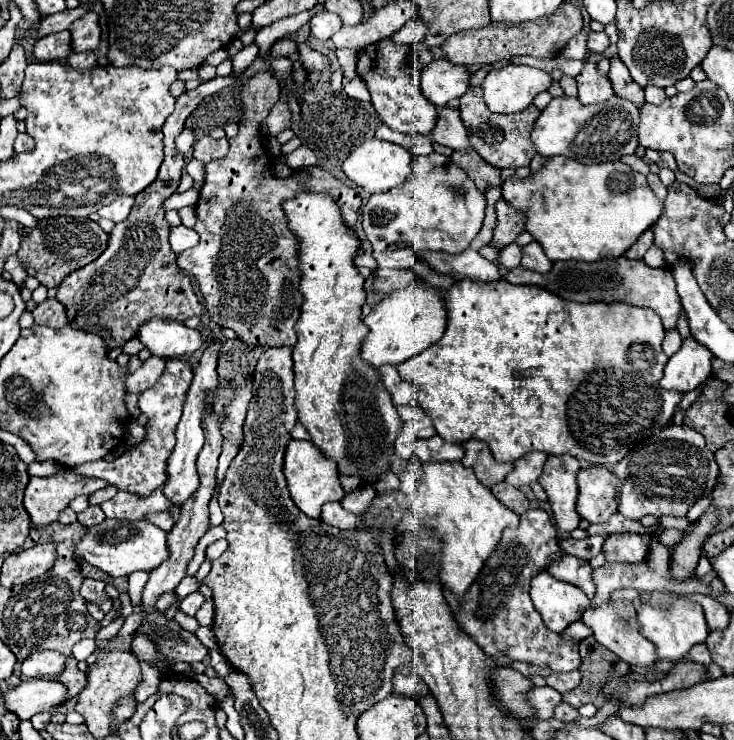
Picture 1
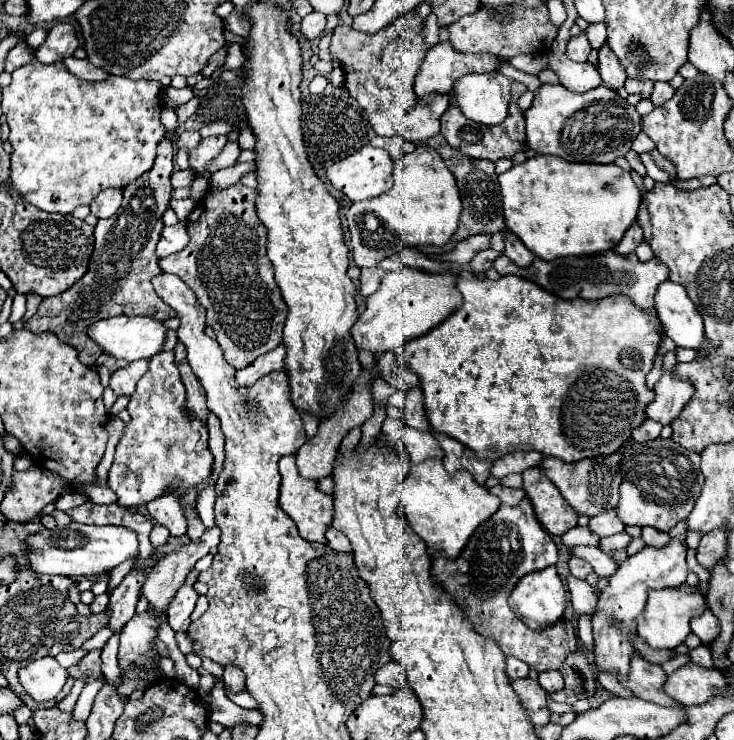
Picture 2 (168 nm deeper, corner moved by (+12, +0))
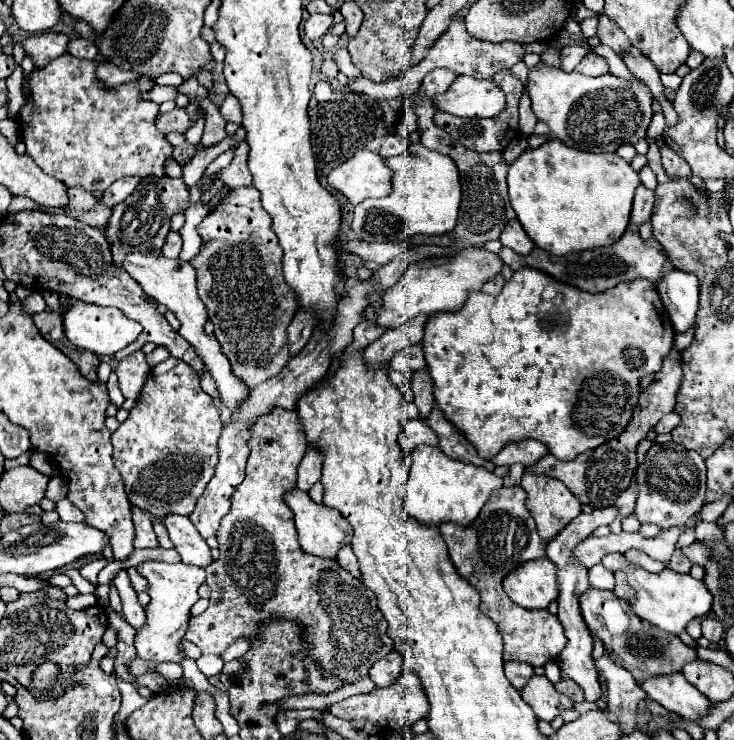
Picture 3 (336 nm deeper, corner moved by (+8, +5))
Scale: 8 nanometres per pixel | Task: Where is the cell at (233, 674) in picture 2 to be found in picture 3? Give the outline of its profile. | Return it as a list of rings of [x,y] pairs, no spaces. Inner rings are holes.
[[[240,637],[240,639],[236,639],[236,643],[232,643],[232,645],[222,653],[222,659],[228,663],[228,661],[238,659],[240,655],[244,655],[248,649],[250,649],[250,641],[248,641],[246,637]]]

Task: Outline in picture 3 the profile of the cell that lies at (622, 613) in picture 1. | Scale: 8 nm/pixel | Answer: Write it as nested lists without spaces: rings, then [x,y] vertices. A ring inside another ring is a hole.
[[[682,673],[652,677],[640,683],[640,687],[648,693],[650,699],[684,719],[702,719],[712,709],[712,703],[704,699],[704,695],[700,695],[700,691],[692,687]]]

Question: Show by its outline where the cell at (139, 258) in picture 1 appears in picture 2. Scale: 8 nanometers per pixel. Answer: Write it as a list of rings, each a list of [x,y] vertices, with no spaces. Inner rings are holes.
[[[168,138],[158,142],[158,154],[154,166],[144,172],[138,180],[124,188],[122,208],[116,216],[98,220],[94,228],[96,236],[96,250],[90,258],[88,272],[68,290],[56,296],[48,296],[38,306],[38,312],[26,320],[26,328],[32,332],[54,332],[66,344],[72,344],[78,350],[80,362],[86,366],[94,366],[100,358],[100,346],[88,336],[88,326],[96,320],[112,318],[118,314],[142,314],[142,316],[156,316],[158,320],[176,318],[178,314],[168,308],[154,292],[152,278],[160,276],[162,270],[158,266],[158,256],[154,252],[160,230],[162,230],[162,214],[168,208],[172,186],[172,158],[174,146]]]

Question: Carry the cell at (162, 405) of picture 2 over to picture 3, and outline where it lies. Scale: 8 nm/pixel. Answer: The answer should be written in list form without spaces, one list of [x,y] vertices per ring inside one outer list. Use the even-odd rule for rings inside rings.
[[[168,357],[150,369],[146,385],[130,411],[128,419],[120,425],[116,433],[112,433],[114,445],[114,467],[120,471],[128,501],[154,517],[164,517],[170,513],[190,515],[196,499],[202,495],[204,487],[214,475],[214,467],[218,463],[218,437],[222,431],[220,413],[212,403],[212,397],[200,389],[198,373],[188,367],[184,361]]]

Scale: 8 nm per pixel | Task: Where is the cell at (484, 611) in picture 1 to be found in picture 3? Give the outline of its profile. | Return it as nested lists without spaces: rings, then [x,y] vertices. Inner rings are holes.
[[[520,485],[502,487],[492,493],[480,515],[468,527],[456,523],[440,523],[440,533],[448,545],[450,559],[458,573],[480,591],[482,613],[498,625],[504,641],[504,661],[544,665],[556,659],[568,643],[568,639],[564,639],[560,621],[548,611],[528,611],[518,607],[512,603],[512,599],[508,599],[508,595],[504,595],[502,589],[502,579],[508,571],[514,571],[522,561],[546,557],[546,543],[536,533],[536,523],[524,507],[524,501],[526,493]]]

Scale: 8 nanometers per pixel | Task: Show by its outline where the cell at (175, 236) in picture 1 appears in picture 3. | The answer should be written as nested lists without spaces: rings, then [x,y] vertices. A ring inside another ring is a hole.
[[[170,231],[168,237],[166,237],[166,243],[162,247],[162,255],[168,257],[168,259],[176,259],[178,253],[180,253],[180,249],[182,249],[182,237],[180,237],[180,233],[172,233]]]

